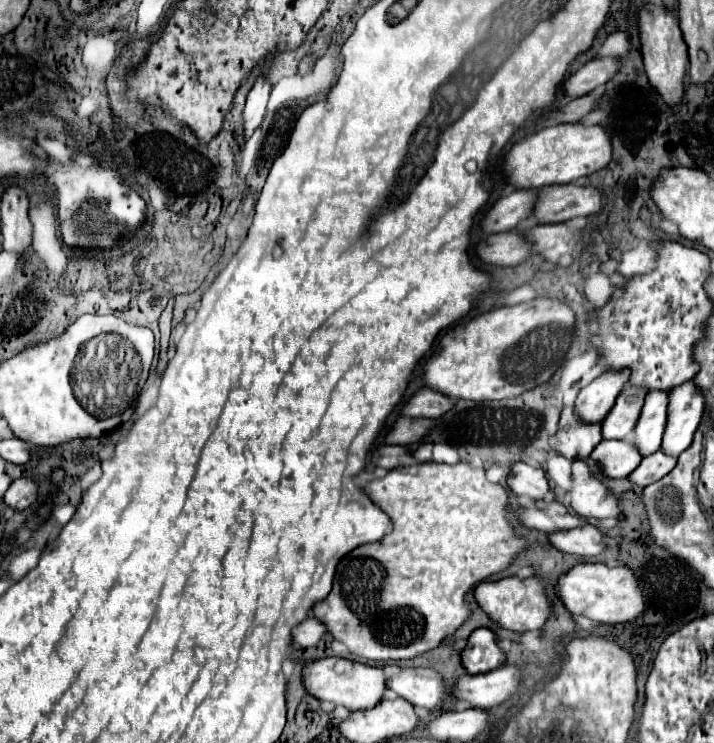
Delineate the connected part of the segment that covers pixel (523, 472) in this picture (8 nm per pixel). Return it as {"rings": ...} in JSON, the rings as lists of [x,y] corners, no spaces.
{"rings":[[[517,462],[511,466],[509,488],[517,496],[525,496],[531,500],[545,500],[551,496],[551,486],[547,474],[541,468],[533,468],[525,462]]]}

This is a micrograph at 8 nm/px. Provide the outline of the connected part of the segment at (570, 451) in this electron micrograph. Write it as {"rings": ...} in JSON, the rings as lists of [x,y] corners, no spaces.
{"rings":[[[565,406],[561,410],[561,420],[559,420],[559,430],[557,430],[557,450],[561,456],[569,460],[587,460],[593,448],[603,440],[601,436],[601,424],[589,424],[583,422],[573,406]]]}

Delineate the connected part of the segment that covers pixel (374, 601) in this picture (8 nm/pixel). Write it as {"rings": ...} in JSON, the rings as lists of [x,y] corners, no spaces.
{"rings":[[[425,462],[425,464],[415,464],[415,466],[401,466],[395,470],[389,470],[383,478],[373,480],[365,486],[365,492],[369,494],[369,498],[391,518],[393,528],[391,532],[373,544],[365,544],[359,546],[357,550],[349,552],[337,566],[337,574],[335,574],[335,582],[333,582],[333,590],[329,594],[329,598],[325,598],[325,602],[313,606],[313,616],[319,618],[321,622],[325,622],[329,634],[343,642],[353,654],[363,656],[367,660],[403,660],[403,658],[415,658],[419,654],[425,654],[427,650],[437,648],[447,636],[451,636],[469,616],[471,616],[471,608],[465,600],[467,592],[471,588],[475,588],[479,582],[487,580],[493,574],[499,574],[503,570],[507,570],[513,560],[529,546],[529,538],[521,536],[515,532],[511,520],[509,520],[509,494],[501,484],[493,484],[487,480],[485,470],[483,468],[471,468],[467,462],[459,462],[459,464],[437,464],[437,462]]]}

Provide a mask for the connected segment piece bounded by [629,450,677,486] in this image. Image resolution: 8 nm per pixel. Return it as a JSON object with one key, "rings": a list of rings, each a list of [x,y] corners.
{"rings":[[[657,450],[655,454],[649,454],[641,460],[641,466],[637,466],[637,470],[633,470],[629,480],[639,486],[649,486],[649,484],[657,482],[659,478],[663,478],[665,474],[669,474],[675,468],[675,464],[677,464],[675,456],[669,456],[663,450]]]}

